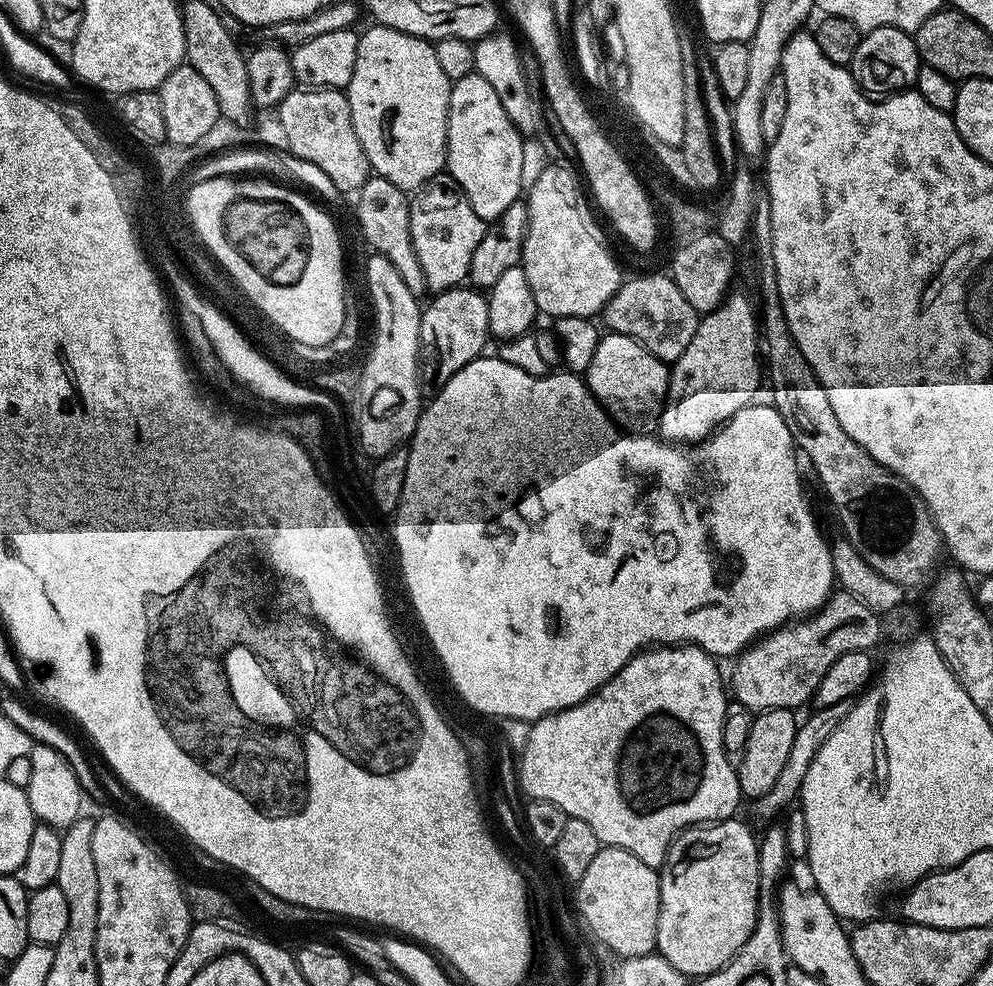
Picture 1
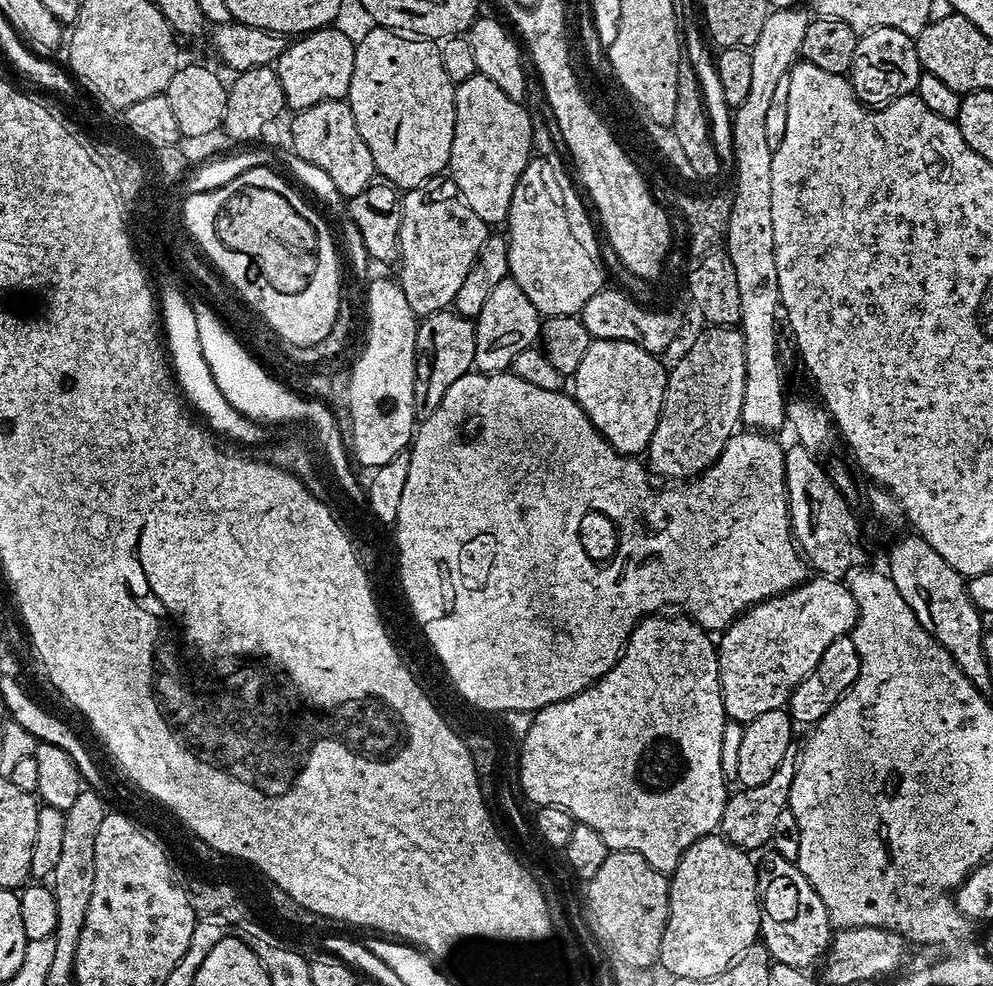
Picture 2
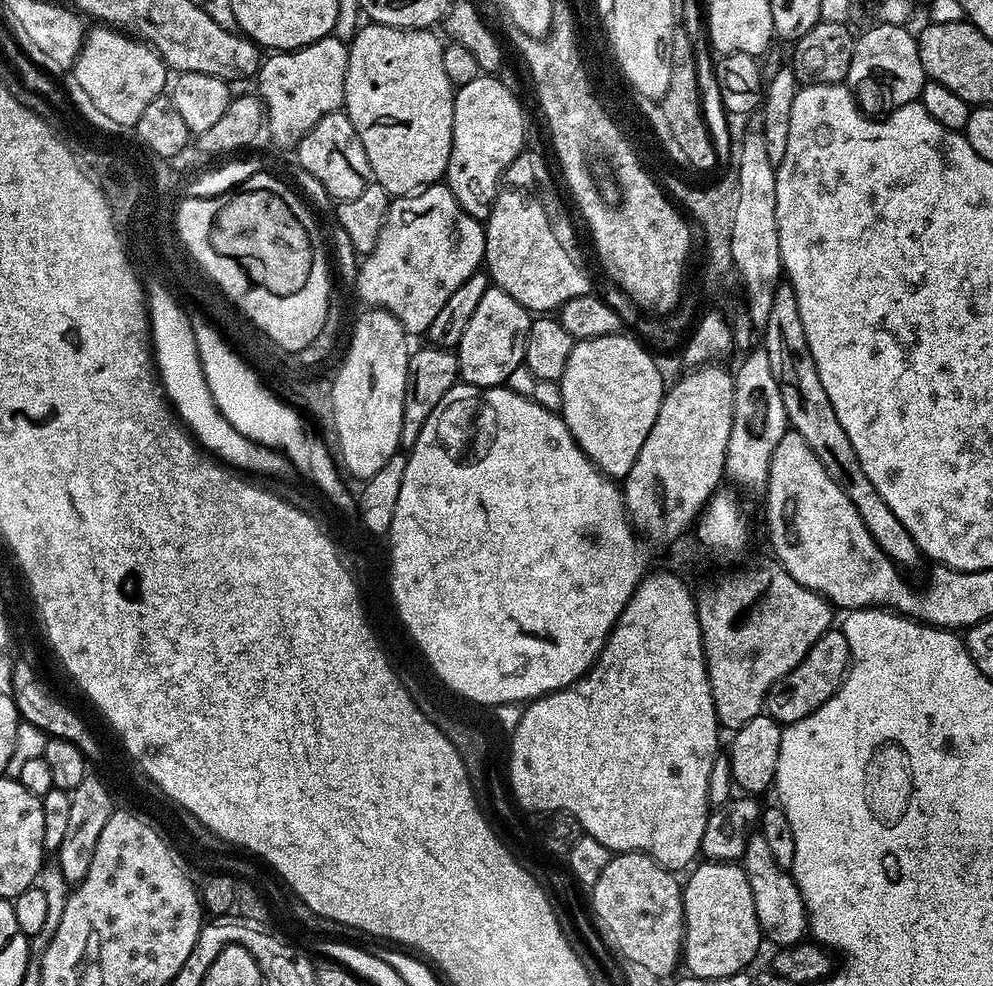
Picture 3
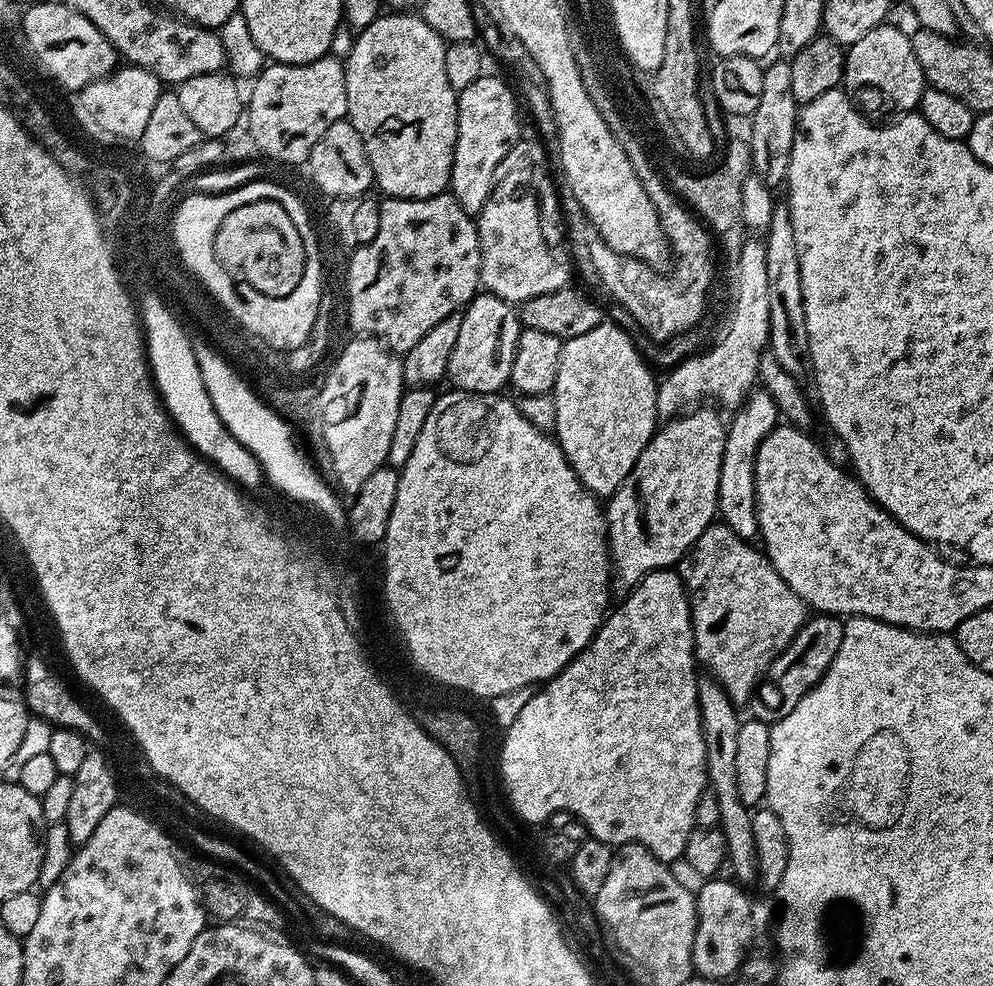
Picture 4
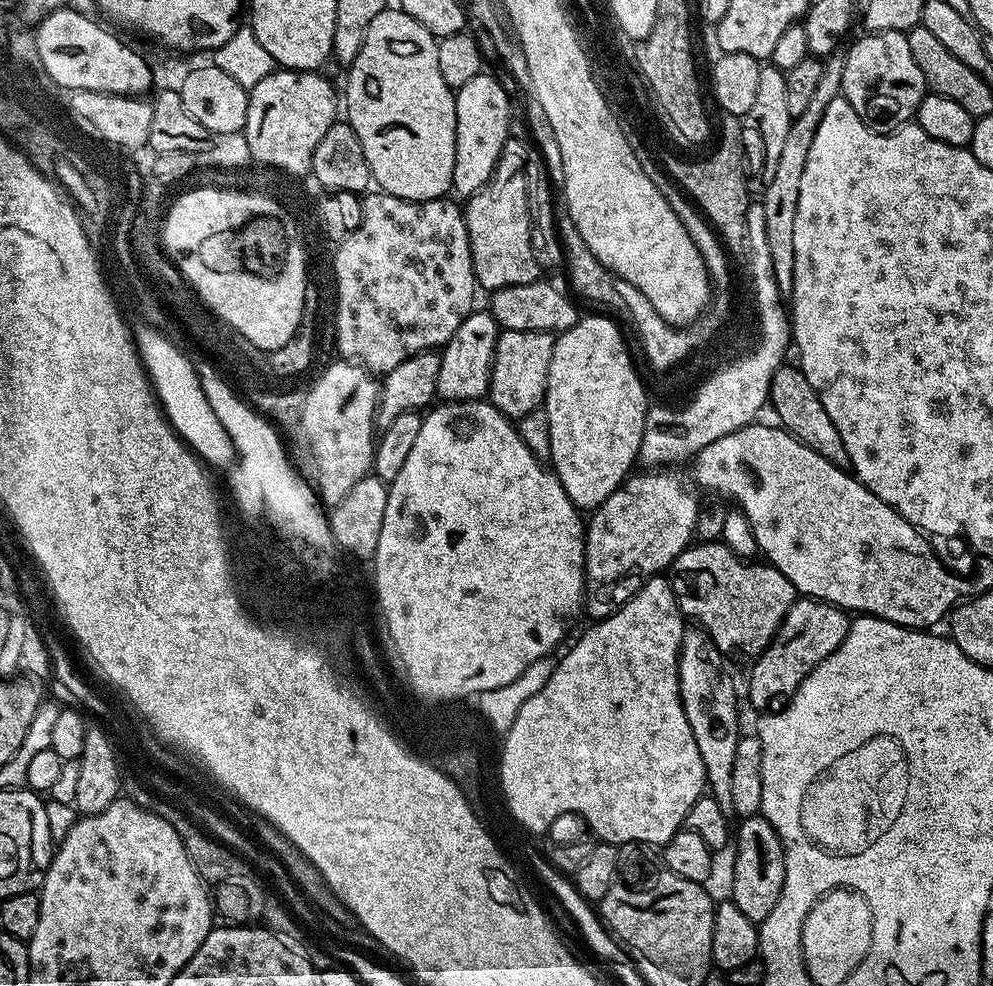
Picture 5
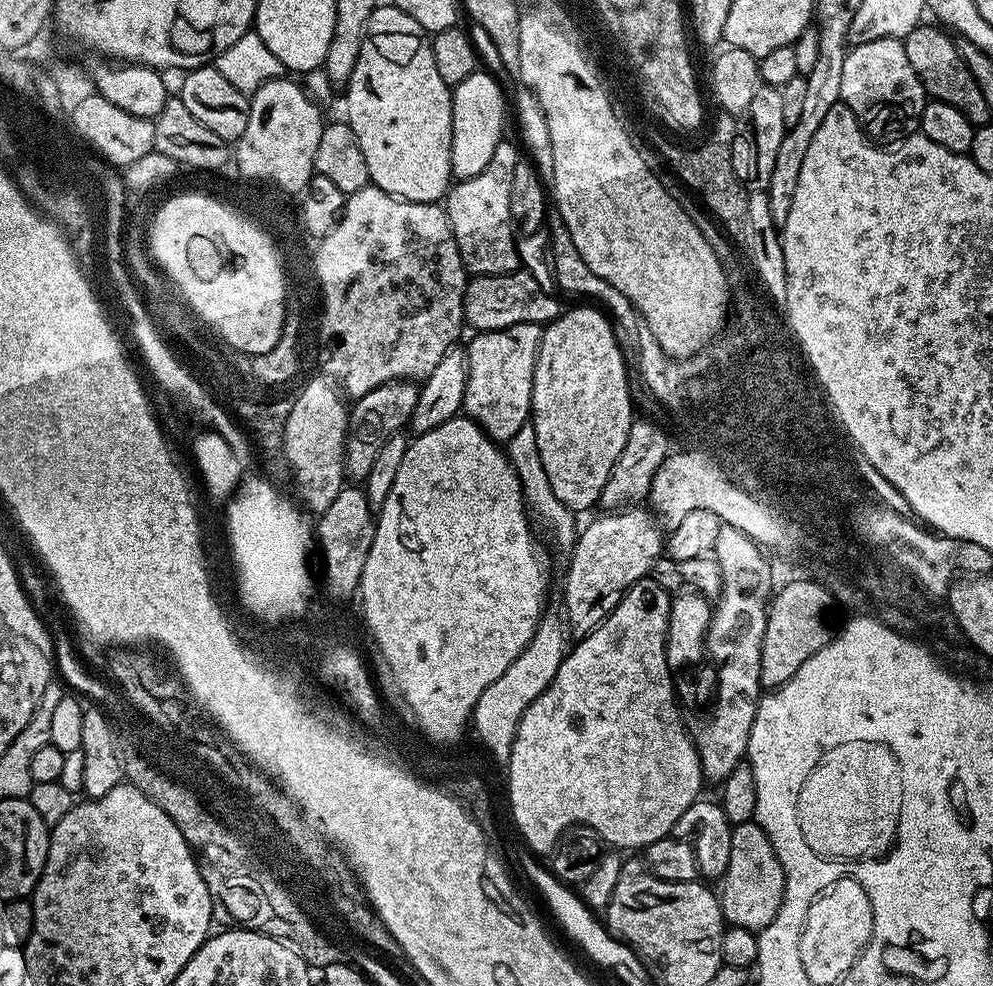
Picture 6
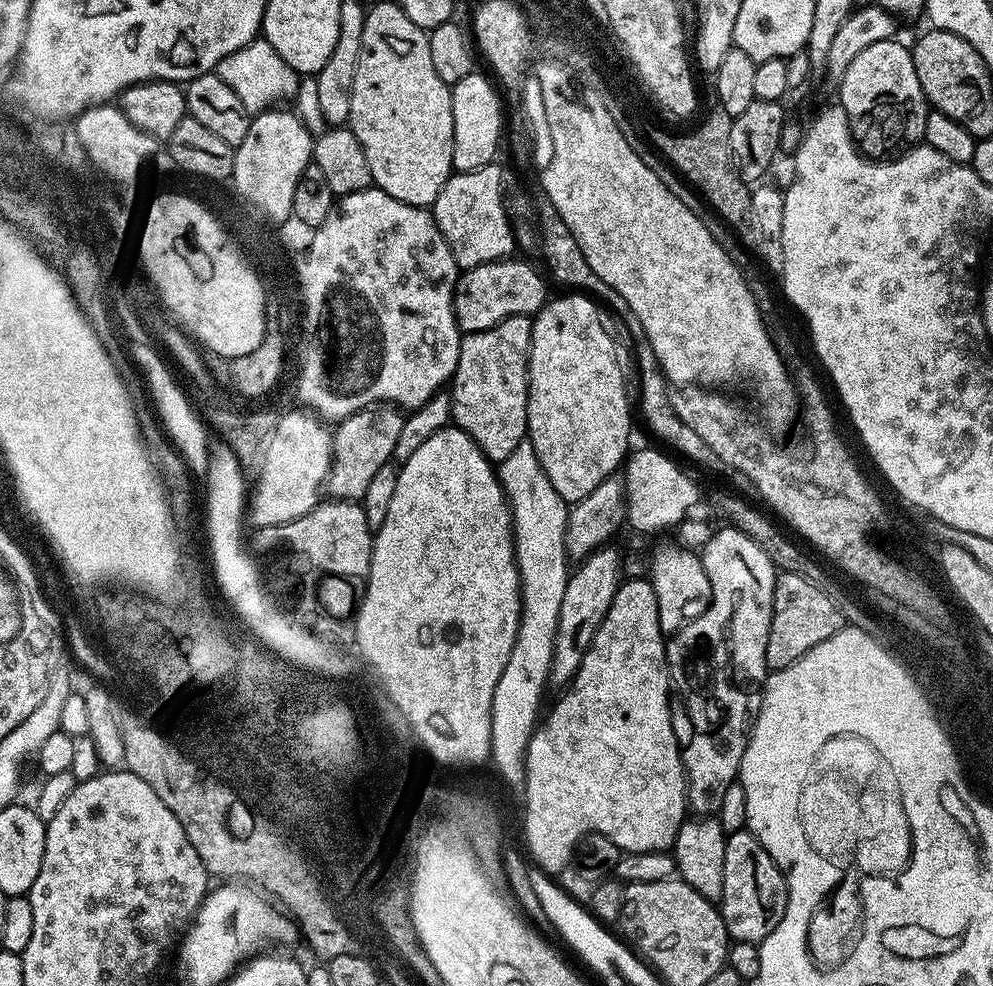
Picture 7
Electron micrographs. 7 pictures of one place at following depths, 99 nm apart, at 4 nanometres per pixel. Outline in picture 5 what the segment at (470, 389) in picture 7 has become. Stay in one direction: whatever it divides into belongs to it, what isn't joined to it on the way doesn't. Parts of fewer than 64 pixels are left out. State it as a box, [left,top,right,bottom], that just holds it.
[487,331,556,422]

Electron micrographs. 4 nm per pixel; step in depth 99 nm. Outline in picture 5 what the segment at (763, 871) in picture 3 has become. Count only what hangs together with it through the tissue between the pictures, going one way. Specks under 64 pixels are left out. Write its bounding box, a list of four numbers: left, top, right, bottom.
[678,626,742,817]

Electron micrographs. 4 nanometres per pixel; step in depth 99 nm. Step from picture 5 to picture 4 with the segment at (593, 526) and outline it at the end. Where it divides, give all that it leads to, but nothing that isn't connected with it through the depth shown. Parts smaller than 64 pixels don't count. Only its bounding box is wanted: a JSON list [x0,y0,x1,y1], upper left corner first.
[607,407,728,594]

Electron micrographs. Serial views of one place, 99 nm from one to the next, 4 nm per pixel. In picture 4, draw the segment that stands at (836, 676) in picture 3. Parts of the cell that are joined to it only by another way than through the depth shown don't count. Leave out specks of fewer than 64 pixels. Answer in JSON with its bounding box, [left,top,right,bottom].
[750,614,845,725]

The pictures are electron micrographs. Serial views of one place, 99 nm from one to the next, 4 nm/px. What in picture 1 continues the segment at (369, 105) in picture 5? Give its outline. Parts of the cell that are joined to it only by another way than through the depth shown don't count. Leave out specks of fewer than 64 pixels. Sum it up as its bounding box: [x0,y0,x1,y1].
[346,27,453,190]

